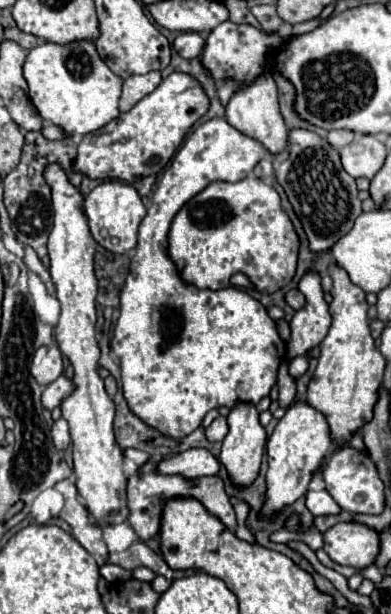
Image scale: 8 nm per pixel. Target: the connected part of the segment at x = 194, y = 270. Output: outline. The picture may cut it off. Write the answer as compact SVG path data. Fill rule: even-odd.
M247 176L239 182L211 182L205 190L193 196L173 218L169 230L169 258L175 262L183 282L197 288L221 290L229 286L229 278L235 272L243 272L263 294L273 294L285 288L297 270L299 260L299 234L287 212L281 208L277 190L255 176Z

